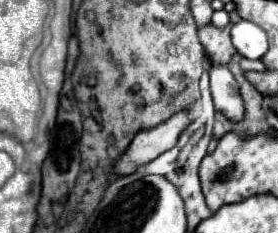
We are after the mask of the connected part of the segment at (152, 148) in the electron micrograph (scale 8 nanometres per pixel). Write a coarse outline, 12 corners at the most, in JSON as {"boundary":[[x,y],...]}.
{"boundary":[[187,110],[139,132],[115,162],[117,176],[175,146]]}

